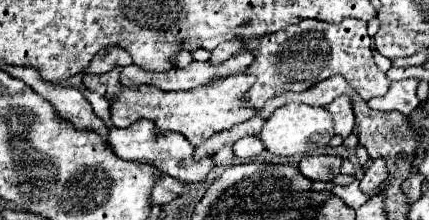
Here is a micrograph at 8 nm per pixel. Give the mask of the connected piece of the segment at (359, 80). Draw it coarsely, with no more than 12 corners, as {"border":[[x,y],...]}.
{"border":[[304,19],[248,45],[226,41],[240,51],[256,77],[252,109],[286,91],[342,75],[364,101],[390,85],[374,63],[366,21]]}

